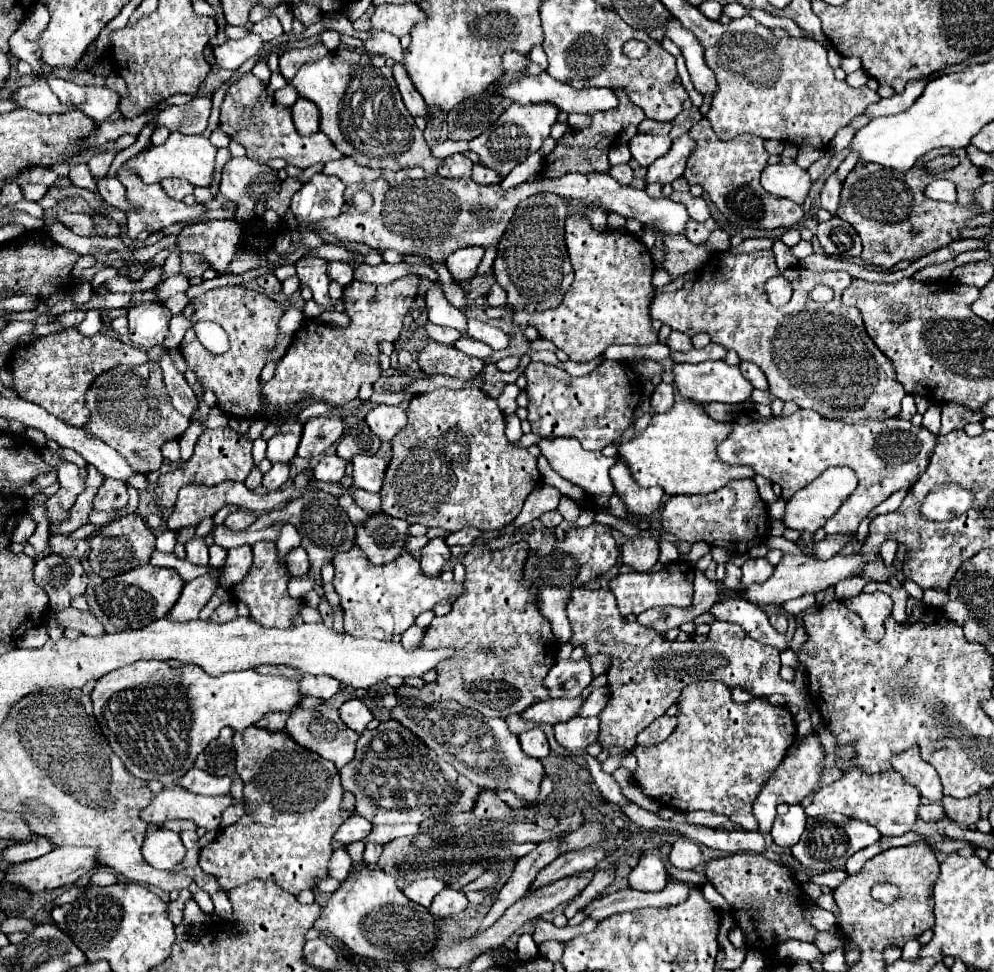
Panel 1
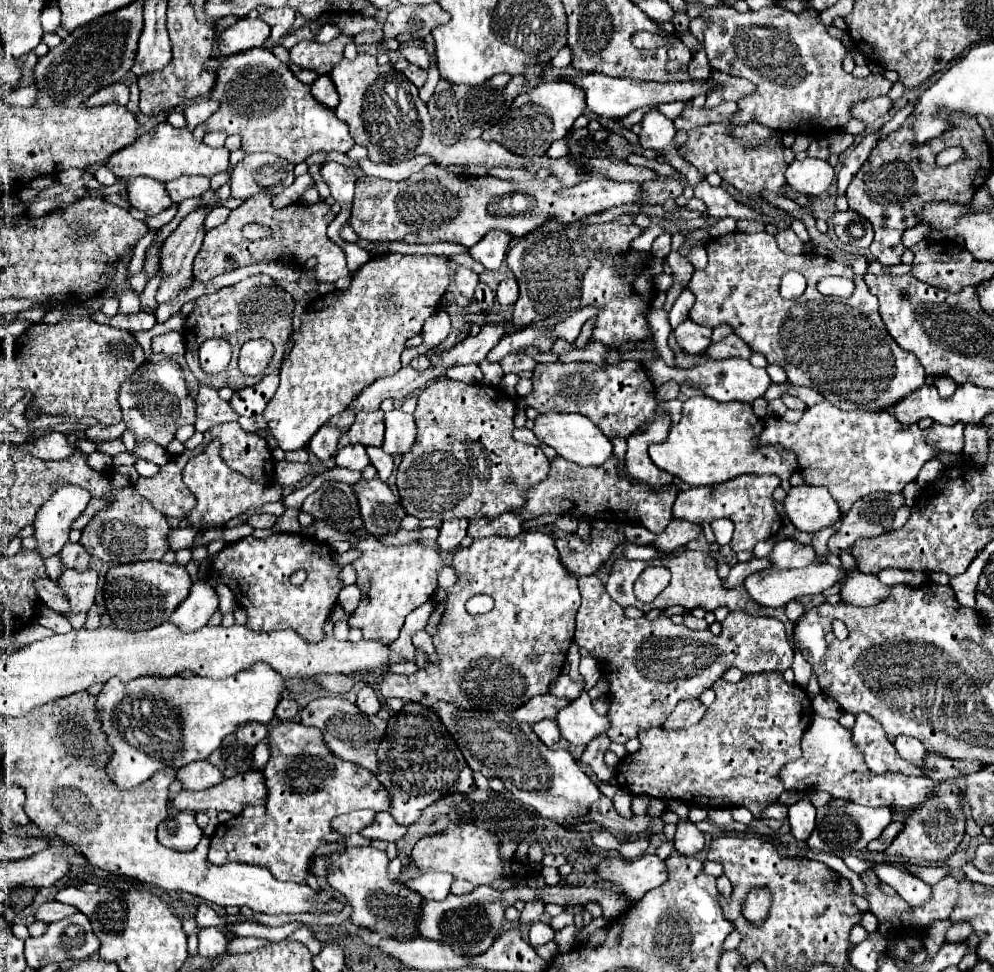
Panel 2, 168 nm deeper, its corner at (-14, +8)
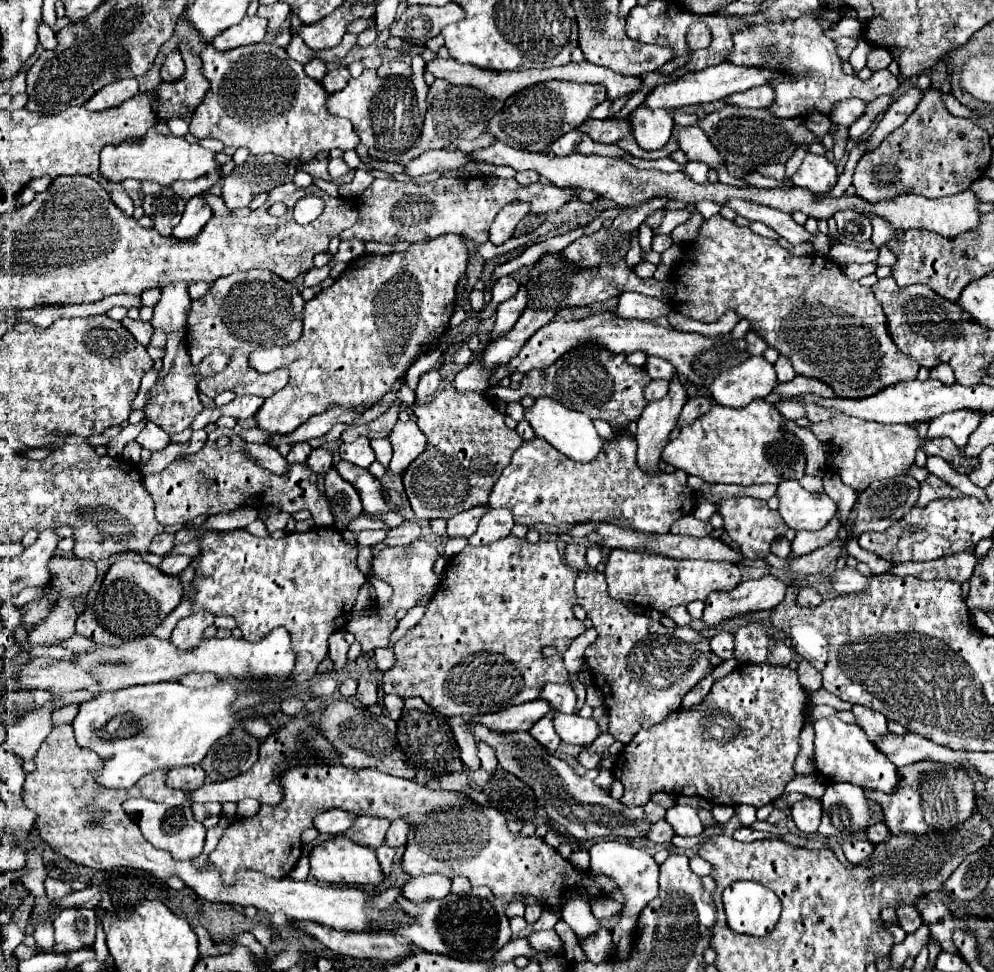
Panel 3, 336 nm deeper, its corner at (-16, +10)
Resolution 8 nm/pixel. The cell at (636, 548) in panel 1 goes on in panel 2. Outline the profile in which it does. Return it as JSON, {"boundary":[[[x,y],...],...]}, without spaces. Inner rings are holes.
{"boundary":[[[672,519],[670,525],[658,535],[658,539],[656,539],[654,545],[656,545],[660,551],[668,553],[668,551],[674,551],[676,547],[684,547],[688,541],[696,539],[700,533],[702,533],[702,527],[696,525],[696,523]]]}

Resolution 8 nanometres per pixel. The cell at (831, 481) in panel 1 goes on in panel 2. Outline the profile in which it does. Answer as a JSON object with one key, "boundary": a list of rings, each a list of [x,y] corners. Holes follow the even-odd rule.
{"boundary":[[[796,485],[786,493],[784,513],[798,531],[816,533],[840,521],[838,503],[826,487]]]}

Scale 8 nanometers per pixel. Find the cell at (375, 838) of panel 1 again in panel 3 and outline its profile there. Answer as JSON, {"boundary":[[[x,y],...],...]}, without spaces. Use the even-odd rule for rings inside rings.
{"boundary":[[[358,817],[358,821],[354,821],[354,825],[344,833],[350,841],[366,845],[366,847],[380,847],[384,843],[386,831],[390,827],[390,821],[384,817]]]}

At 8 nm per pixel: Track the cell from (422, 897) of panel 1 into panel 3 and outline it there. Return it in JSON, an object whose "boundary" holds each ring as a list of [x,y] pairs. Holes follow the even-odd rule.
{"boundary":[[[434,873],[434,875],[418,875],[412,877],[404,887],[402,895],[410,901],[426,901],[426,899],[440,899],[450,893],[450,879]]]}

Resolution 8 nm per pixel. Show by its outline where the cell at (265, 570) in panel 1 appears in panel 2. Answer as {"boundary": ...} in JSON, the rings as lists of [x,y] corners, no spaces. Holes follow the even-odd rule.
{"boundary":[[[274,533],[268,539],[244,537],[226,545],[212,557],[206,583],[210,587],[216,587],[218,583],[230,587],[236,603],[248,613],[248,629],[294,629],[306,641],[314,643],[322,639],[324,623],[330,617],[332,607],[338,603],[338,593],[344,587],[340,571],[342,565],[334,561],[334,551],[328,543],[318,543],[314,537],[304,539],[300,533]],[[300,569],[306,571],[308,577],[302,585],[292,585],[290,575]]]}

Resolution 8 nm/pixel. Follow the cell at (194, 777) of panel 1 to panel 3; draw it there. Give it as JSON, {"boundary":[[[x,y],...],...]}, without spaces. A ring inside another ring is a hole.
{"boundary":[[[190,765],[190,767],[176,767],[168,771],[166,777],[168,785],[174,789],[182,789],[182,791],[194,791],[200,785],[204,785],[206,781],[206,773],[200,765]]]}

